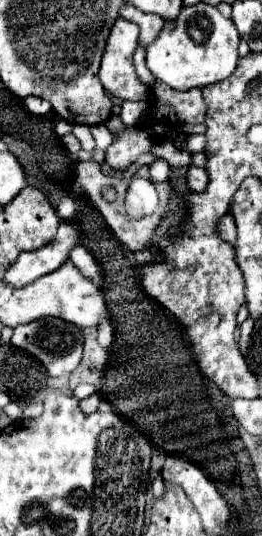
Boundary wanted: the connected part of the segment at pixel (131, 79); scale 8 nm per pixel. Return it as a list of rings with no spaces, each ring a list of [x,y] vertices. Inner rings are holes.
[[[117,18],[101,60],[99,80],[103,88],[121,100],[147,100],[149,90],[133,68],[133,50],[139,40],[139,26]]]

